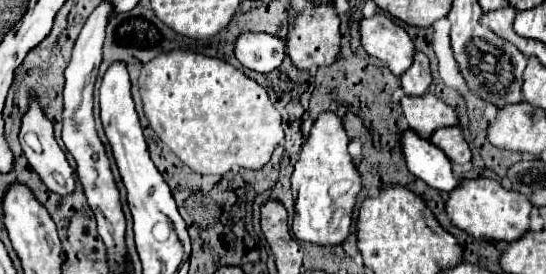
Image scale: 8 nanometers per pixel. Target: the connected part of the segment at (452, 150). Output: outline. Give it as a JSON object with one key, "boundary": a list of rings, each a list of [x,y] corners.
{"boundary":[[[460,125],[438,129],[430,137],[430,141],[436,147],[440,147],[452,163],[460,163],[462,165],[462,163],[470,163],[470,159],[472,159],[472,151],[470,151],[464,135],[462,135],[462,127]]]}

